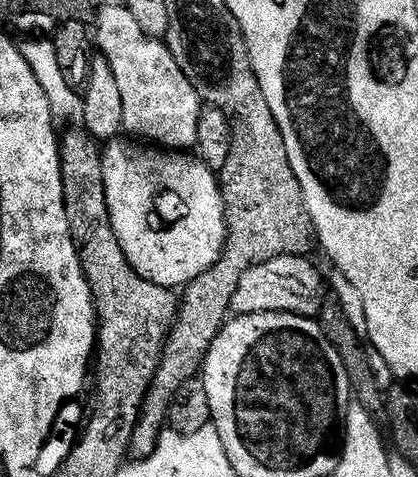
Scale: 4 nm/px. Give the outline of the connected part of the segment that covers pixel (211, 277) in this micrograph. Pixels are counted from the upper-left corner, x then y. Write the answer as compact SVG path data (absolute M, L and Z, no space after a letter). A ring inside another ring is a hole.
M221 193L225 204L225 249L211 268L184 286L179 297L177 320L174 321L165 346L157 374L149 385L149 394L137 414L129 452L134 458L144 459L155 451L175 398L190 384L193 376L202 372L205 356L231 310L229 303L243 277L252 265L267 263L276 257L295 257L308 254L315 245L312 221L304 206L293 196L280 193ZM185 293L185 294L184 294ZM173 401L173 402L172 402Z

